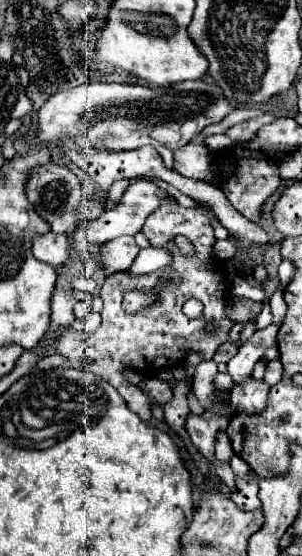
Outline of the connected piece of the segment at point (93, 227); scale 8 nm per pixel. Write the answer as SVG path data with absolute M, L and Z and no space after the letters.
M139 180L139 182L131 184L131 186L125 190L121 202L119 202L115 208L105 210L105 212L103 212L99 218L95 218L95 220L89 220L89 222L79 224L79 228L77 228L75 234L73 234L73 252L75 252L77 256L91 254L91 252L97 250L97 246L101 246L101 244L113 240L113 238L133 236L133 234L141 232L141 228L143 228L143 224L145 224L145 218L147 218L163 200L167 200L167 198L169 198L169 196L167 196L159 186L155 186L153 182Z

